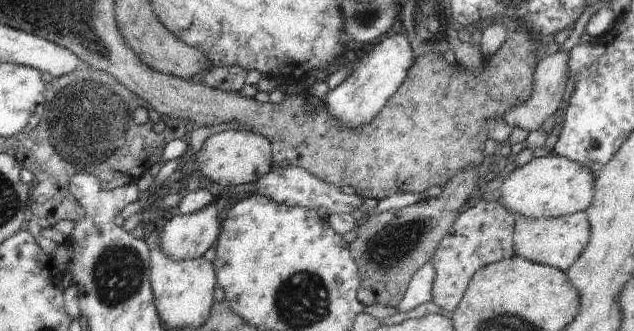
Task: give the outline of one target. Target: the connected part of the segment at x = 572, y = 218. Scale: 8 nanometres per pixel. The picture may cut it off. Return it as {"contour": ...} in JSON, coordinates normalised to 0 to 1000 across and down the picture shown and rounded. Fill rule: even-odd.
{"contour":[[[921,637],[861,662],[815,653],[815,665],[811,665],[808,725],[811,767],[838,792],[880,810],[893,825],[927,740],[931,707],[931,677]]]}

